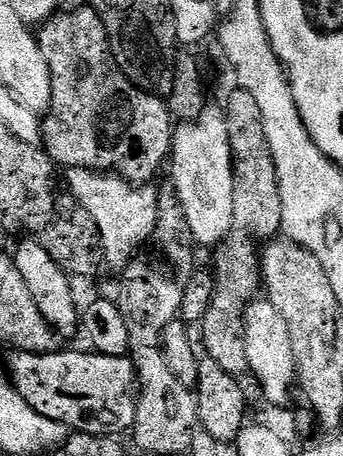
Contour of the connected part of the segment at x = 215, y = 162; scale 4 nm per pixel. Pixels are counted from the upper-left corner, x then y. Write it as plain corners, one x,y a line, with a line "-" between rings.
206,107
199,119
178,124
173,131
171,166
173,165
172,188
177,190
177,198
183,207
183,215
189,224
189,231
194,242
208,247
216,247
226,240
228,233
234,232
233,212
233,152
229,142
229,122
225,120
220,108

